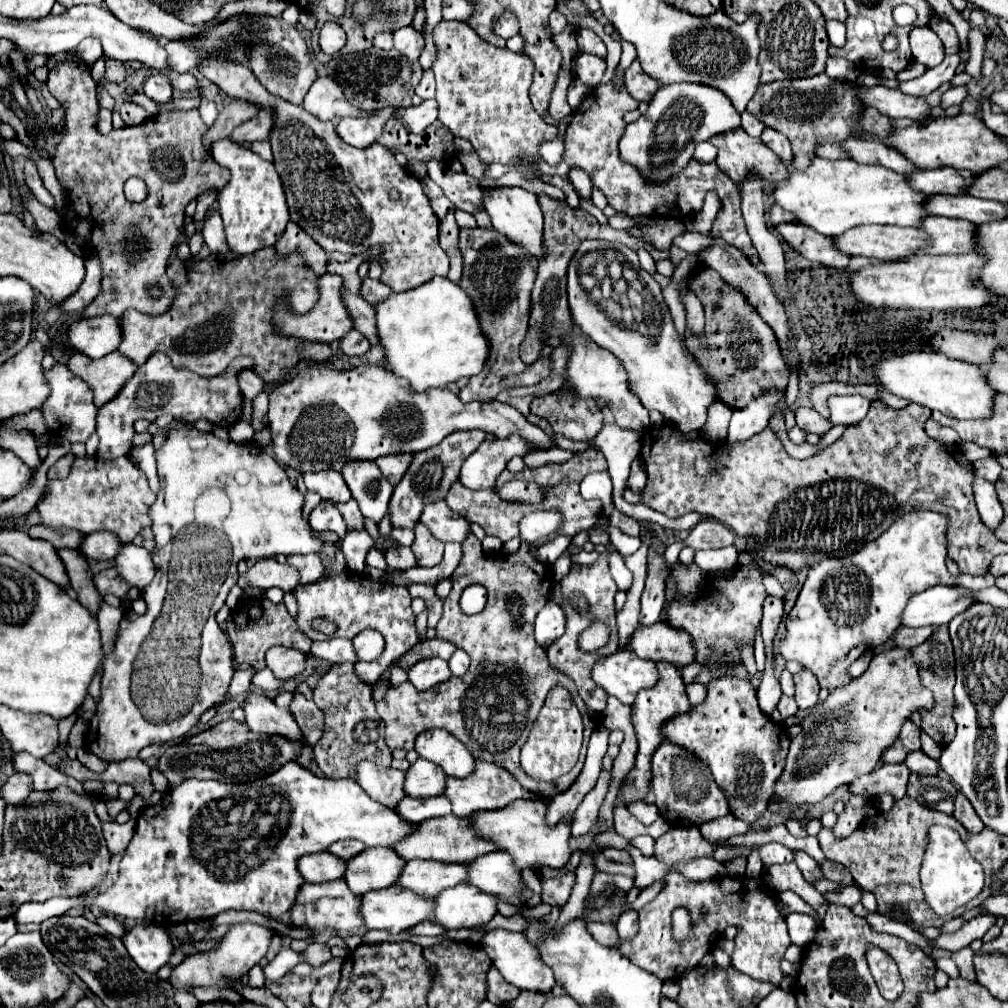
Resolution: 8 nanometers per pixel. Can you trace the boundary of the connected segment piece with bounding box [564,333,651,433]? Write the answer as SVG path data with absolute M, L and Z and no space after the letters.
M568 333L566 337L574 343L572 355L566 363L566 375L564 375L564 385L572 389L572 397L576 399L592 397L606 403L614 413L615 422L624 429L636 429L642 433L649 429L651 424L649 412L644 405L640 405L640 399L628 389L628 373L624 373L624 365L620 363L620 359L610 351L598 347L594 341L586 339L584 335Z

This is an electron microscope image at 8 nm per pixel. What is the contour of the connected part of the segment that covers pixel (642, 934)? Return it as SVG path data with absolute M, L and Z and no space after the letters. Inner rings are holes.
M666 875L666 887L660 895L640 909L640 929L636 937L620 941L618 951L628 957L640 969L660 977L662 981L680 977L684 969L698 965L702 957L712 949L714 939L726 929L726 925L736 925L736 951L731 955L732 965L758 981L770 981L780 985L784 973L780 971L780 959L784 957L790 937L788 927L780 911L776 909L774 893L764 887L764 881L758 879L730 879L722 881L688 881L682 875ZM676 907L686 907L694 919L694 931L682 947L670 935L670 915Z

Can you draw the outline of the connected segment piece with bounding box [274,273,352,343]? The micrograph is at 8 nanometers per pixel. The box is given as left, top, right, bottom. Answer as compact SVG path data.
M322 275L316 281L318 289L320 289L320 297L316 301L316 305L304 313L292 313L292 309L288 309L288 297L280 297L280 301L276 303L274 309L274 329L276 333L284 335L284 337L296 337L300 341L322 341L322 343L332 343L342 339L350 329L352 329L352 321L348 317L348 311L344 309L342 301L340 301L340 287L342 287L342 279L338 275Z

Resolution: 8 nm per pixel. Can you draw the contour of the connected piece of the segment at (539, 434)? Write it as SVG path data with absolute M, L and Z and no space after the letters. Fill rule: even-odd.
M360 365L350 371L336 371L322 367L308 367L300 371L296 377L292 377L292 381L280 383L270 391L268 427L272 433L272 449L276 459L282 465L292 467L300 473L324 471L324 469L340 471L348 461L374 461L382 455L424 451L428 447L438 445L446 435L454 431L472 431L472 429L480 429L498 439L518 435L542 451L556 447L550 435L546 435L538 425L532 425L522 413L518 413L514 407L506 403L500 401L462 403L458 395L450 393L448 389L428 389L424 393L414 393L404 379L392 377L392 373L384 371L378 365Z

